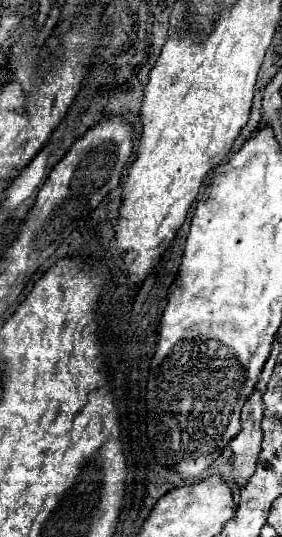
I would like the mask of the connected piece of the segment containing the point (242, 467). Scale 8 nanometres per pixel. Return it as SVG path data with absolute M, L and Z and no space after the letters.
M256 388L250 398L246 400L244 408L242 408L242 430L240 434L230 442L230 448L234 452L234 482L242 488L248 478L254 474L256 470L256 460L260 454L260 442L262 442L262 412L264 412L264 404L262 404L262 392Z

